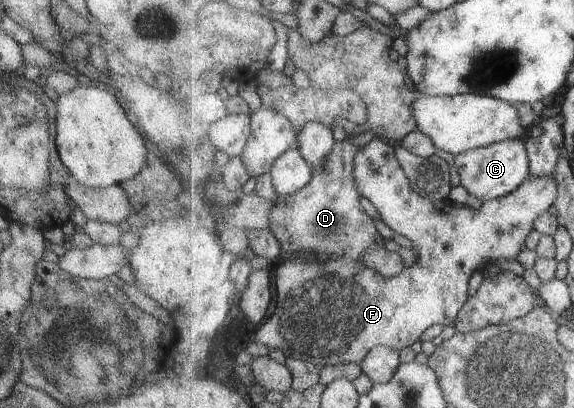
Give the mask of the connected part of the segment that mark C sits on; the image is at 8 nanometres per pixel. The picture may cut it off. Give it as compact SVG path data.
M510 139L487 147L464 151L454 156L454 166L461 185L482 202L499 199L514 192L532 175L531 161L524 139Z

